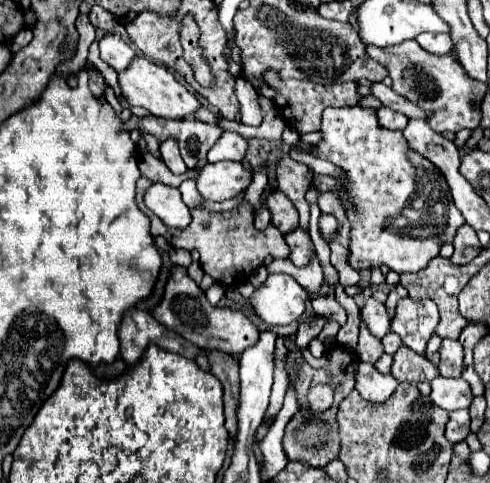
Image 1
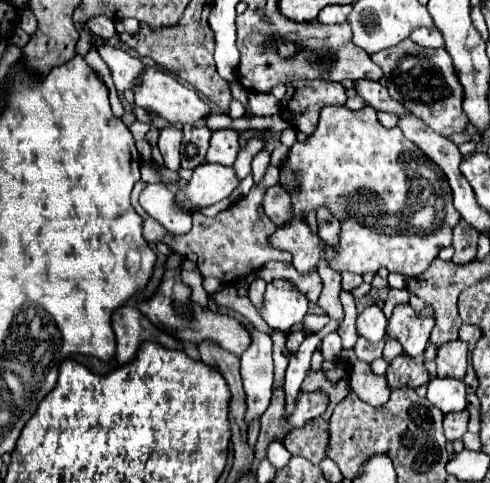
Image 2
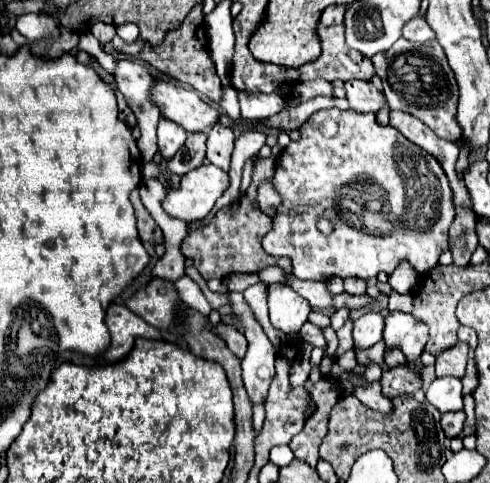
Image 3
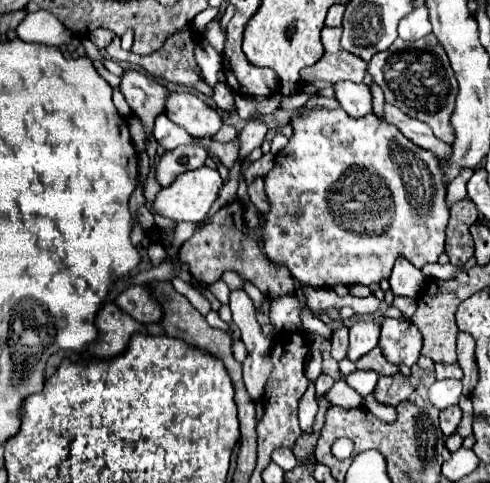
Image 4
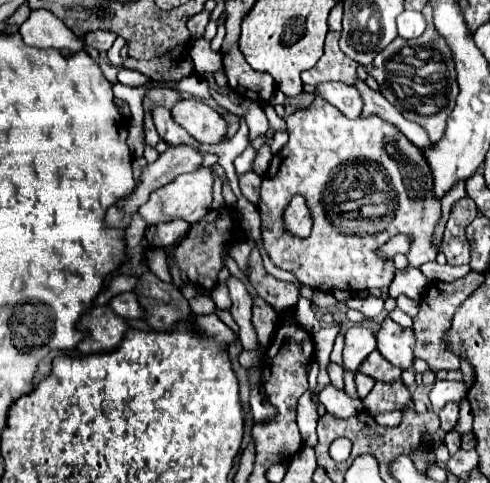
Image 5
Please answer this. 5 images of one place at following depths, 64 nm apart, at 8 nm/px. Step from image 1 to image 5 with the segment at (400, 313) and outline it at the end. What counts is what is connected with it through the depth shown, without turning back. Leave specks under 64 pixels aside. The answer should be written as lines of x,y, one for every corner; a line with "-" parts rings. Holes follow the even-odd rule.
386,318
382,322
382,328
376,334
378,338
378,350
380,354
394,366
406,370
412,368
414,362
414,332
412,328
402,328
392,318

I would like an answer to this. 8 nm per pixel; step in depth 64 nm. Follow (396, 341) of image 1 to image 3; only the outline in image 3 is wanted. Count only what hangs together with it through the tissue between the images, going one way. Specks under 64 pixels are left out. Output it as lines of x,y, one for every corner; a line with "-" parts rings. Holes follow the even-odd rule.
394,348
394,350
386,350
386,352
384,352
384,362
386,362
388,368
398,366
398,364
404,364
404,354
402,354
398,348

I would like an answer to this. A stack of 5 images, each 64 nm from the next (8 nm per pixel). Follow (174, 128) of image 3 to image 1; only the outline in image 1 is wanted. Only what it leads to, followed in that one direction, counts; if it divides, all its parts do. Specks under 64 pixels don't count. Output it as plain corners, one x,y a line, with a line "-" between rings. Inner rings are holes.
166,140
162,146
160,146
160,154
162,154
162,160
164,164
170,168
172,174
184,174
184,160
176,148
176,142
172,140

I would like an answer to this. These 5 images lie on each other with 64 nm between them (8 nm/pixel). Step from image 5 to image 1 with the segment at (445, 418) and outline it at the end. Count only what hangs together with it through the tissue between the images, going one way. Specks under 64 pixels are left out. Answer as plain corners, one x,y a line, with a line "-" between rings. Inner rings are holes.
456,410
450,414
450,420
446,424
446,438
452,440
452,444
458,444
466,440
470,434
470,414
468,410

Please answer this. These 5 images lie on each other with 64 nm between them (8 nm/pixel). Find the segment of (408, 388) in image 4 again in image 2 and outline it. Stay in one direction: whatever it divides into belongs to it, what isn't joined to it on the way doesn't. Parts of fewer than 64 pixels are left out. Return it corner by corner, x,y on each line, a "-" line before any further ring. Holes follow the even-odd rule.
402,352
400,356
396,356
390,362
390,368
386,372
386,378
388,378
388,384
390,384
392,390
404,388
404,386
418,388
422,384
428,384
430,372
424,368
422,362
416,362
416,358
406,356

